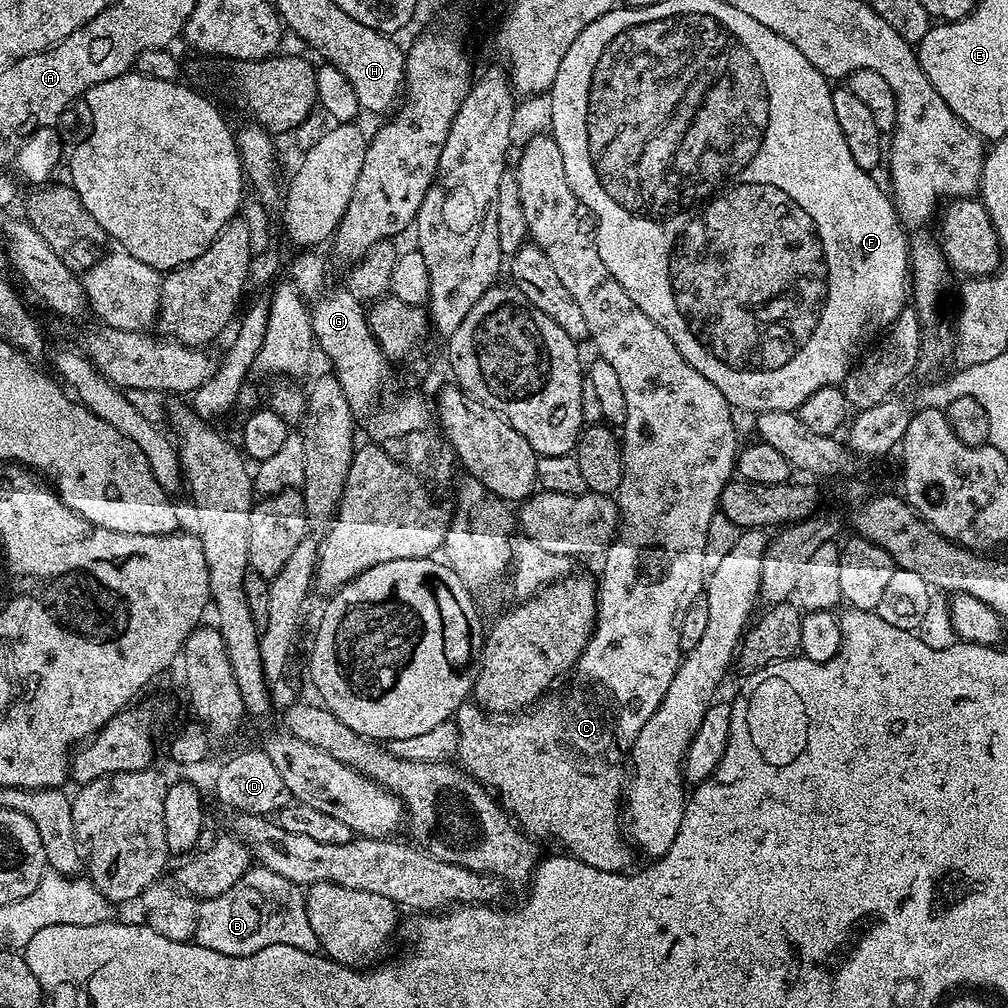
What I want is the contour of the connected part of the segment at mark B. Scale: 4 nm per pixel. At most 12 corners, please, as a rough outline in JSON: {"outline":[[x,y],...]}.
{"outline":[[253,866],[200,900],[195,943],[227,956],[320,948],[305,901]]}

